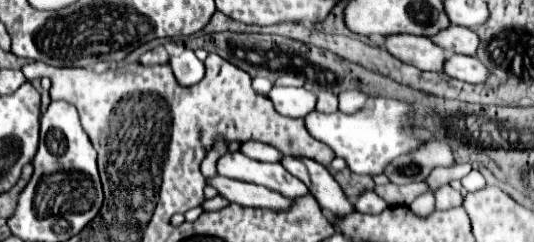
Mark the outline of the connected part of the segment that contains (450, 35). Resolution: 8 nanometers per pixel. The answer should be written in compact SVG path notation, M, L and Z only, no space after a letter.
M450 25L450 29L444 29L442 33L436 33L430 37L438 47L442 47L448 55L462 53L462 55L474 55L478 49L478 35L472 29Z

